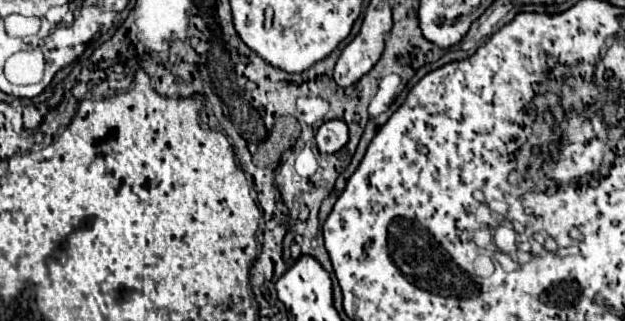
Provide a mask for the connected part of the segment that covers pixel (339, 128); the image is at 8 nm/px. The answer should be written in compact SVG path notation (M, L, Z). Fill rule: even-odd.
M327 121L319 127L317 135L315 135L315 143L319 153L323 155L333 155L339 149L343 149L349 141L349 133L347 133L347 125L345 121Z

